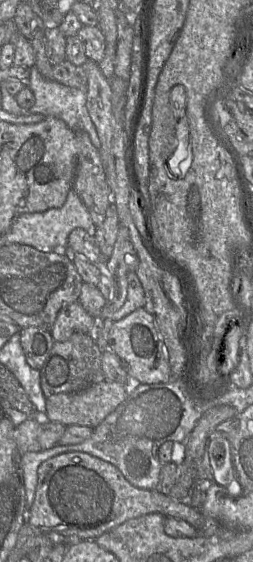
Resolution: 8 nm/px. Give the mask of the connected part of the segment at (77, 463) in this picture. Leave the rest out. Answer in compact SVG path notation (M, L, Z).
M71 451L58 454L40 464L34 501L27 522L38 533L56 532L74 540L95 540L127 520L150 513L185 520L201 529L204 515L187 501L165 495L158 489L133 486L113 464L89 453Z

